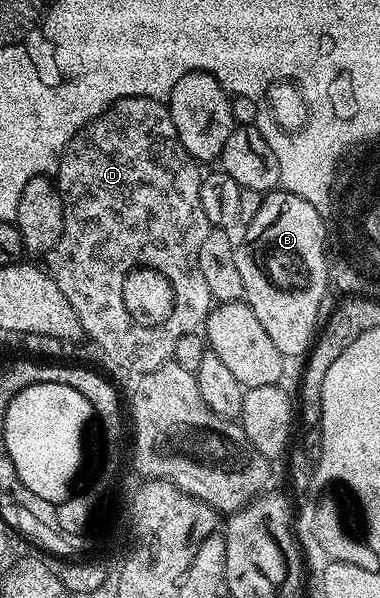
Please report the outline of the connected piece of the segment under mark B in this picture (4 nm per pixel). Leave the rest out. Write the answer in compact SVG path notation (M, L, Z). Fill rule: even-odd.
M273 191L263 196L260 211L256 211L252 220L245 222L244 228L246 234L243 235L242 242L237 242L234 258L236 271L240 271L240 280L244 283L242 296L246 304L252 307L252 311L256 311L256 319L260 319L264 331L268 331L272 343L276 343L283 357L309 354L320 325L318 312L322 309L326 288L330 289L332 285L326 257L326 221L323 214L316 207L312 207L312 203L300 199L300 195Z

